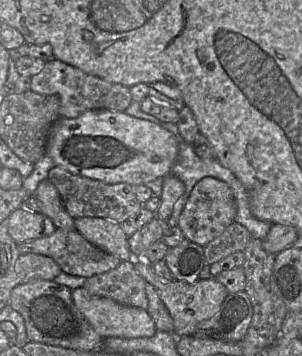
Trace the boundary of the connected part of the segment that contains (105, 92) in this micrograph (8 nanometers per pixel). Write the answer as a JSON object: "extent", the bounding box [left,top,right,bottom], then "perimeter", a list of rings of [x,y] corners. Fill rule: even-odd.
{"extent":[31,58,133,119],"perimeter":[[[54,58],[46,62],[40,73],[31,77],[31,90],[41,95],[58,96],[60,117],[71,119],[79,117],[88,110],[125,111],[133,101],[130,88],[87,74]]]}

